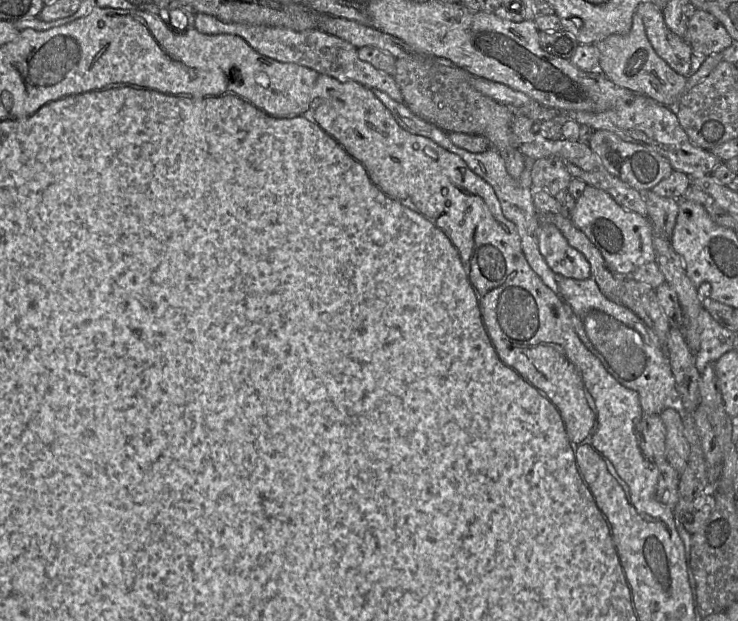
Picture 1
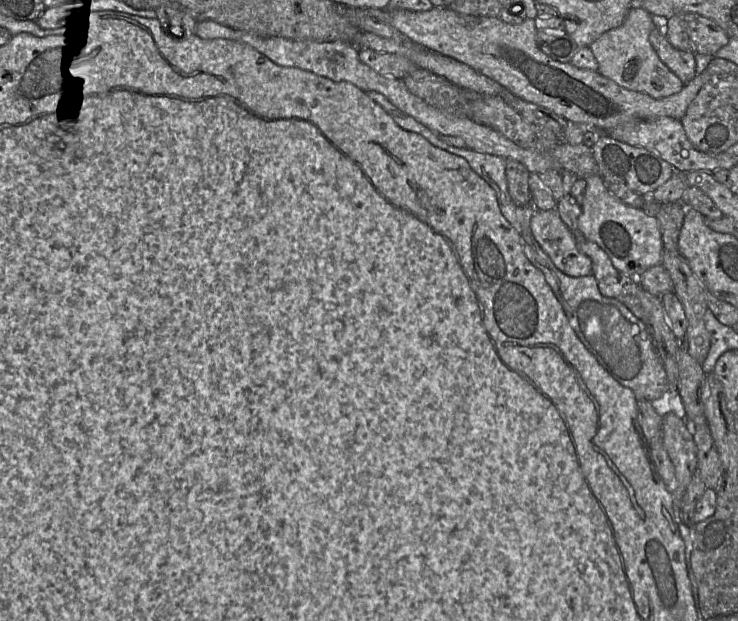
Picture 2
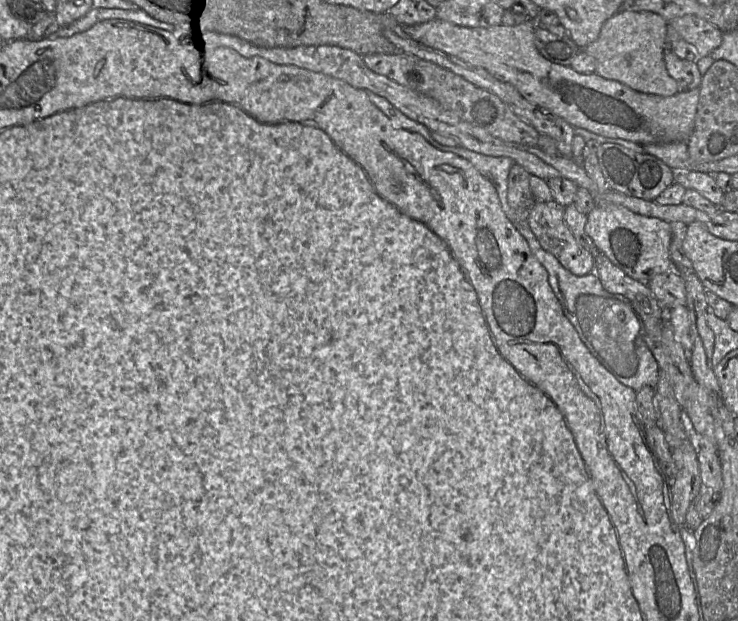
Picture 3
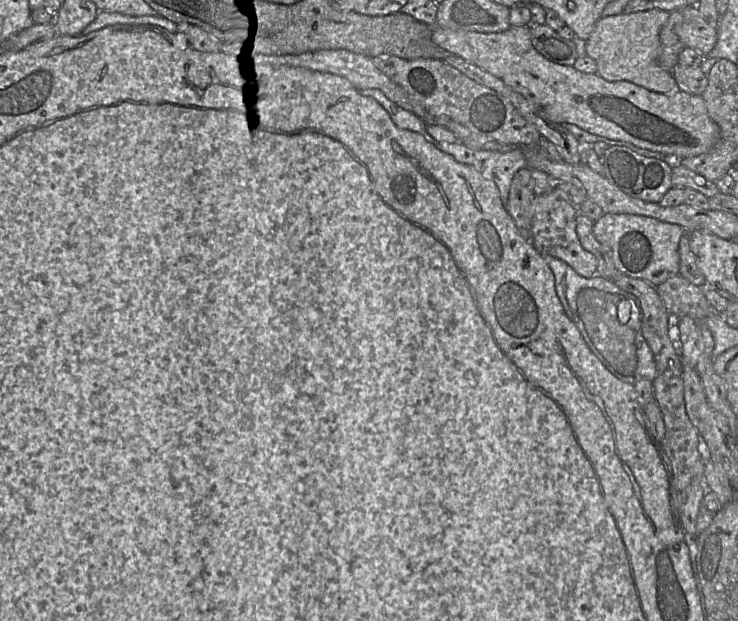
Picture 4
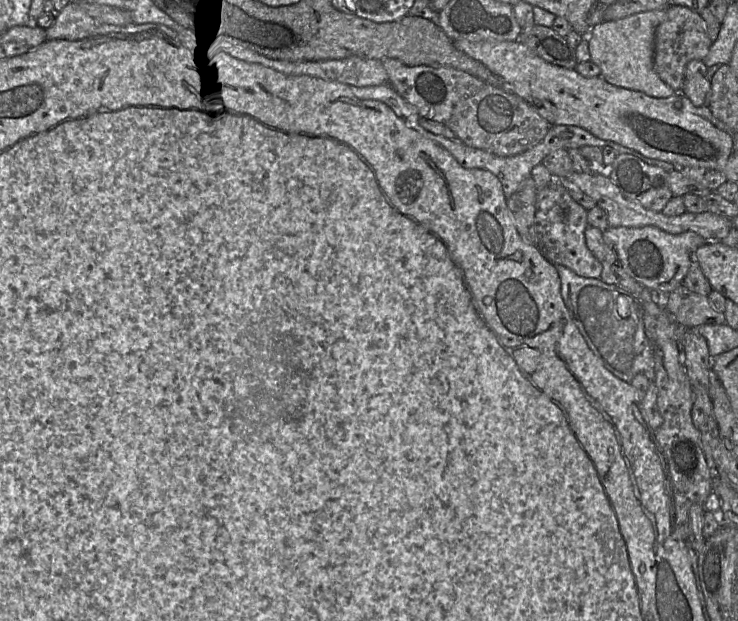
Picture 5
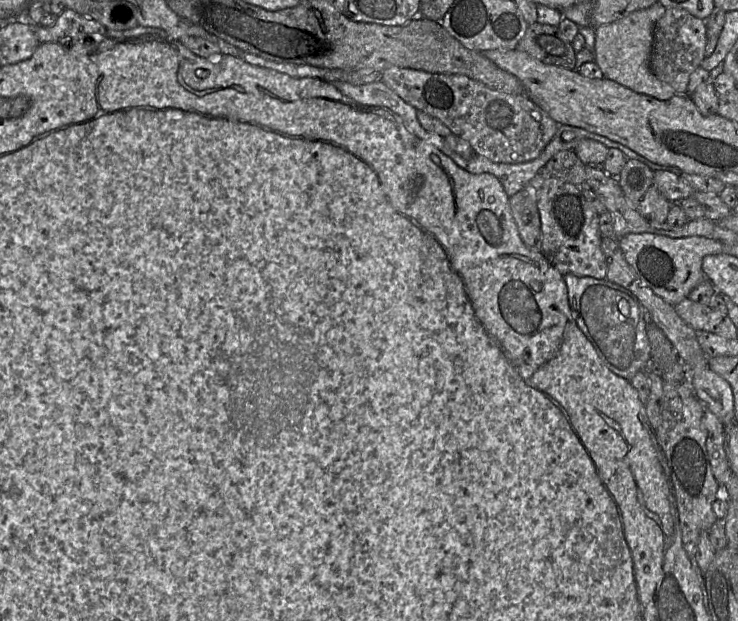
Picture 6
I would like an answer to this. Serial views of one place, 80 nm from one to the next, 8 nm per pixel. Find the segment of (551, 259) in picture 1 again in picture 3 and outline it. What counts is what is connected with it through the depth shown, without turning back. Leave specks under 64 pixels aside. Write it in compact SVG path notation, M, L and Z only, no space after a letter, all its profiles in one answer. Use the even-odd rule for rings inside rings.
M554 200L535 202L528 224L540 246L576 276L595 271L595 257L578 244L564 219L564 208Z

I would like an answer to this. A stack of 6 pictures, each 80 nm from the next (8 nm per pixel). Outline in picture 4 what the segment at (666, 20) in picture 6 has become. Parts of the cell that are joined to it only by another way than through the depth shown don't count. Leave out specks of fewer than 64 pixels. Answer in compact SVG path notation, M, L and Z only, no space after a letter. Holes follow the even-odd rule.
M697 6L672 11L660 31L659 63L672 72L678 64L680 52L693 48L707 56L715 47L718 27L710 25Z

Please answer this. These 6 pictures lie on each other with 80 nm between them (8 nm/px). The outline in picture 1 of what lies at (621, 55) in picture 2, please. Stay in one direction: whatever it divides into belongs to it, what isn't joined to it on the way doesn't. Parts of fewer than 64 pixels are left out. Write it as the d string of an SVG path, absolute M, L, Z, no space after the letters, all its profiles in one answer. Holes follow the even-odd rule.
M635 12L627 34L613 34L594 44L603 74L619 87L645 95L659 104L673 107L685 92L687 77L673 70L660 58L649 42L643 19Z

